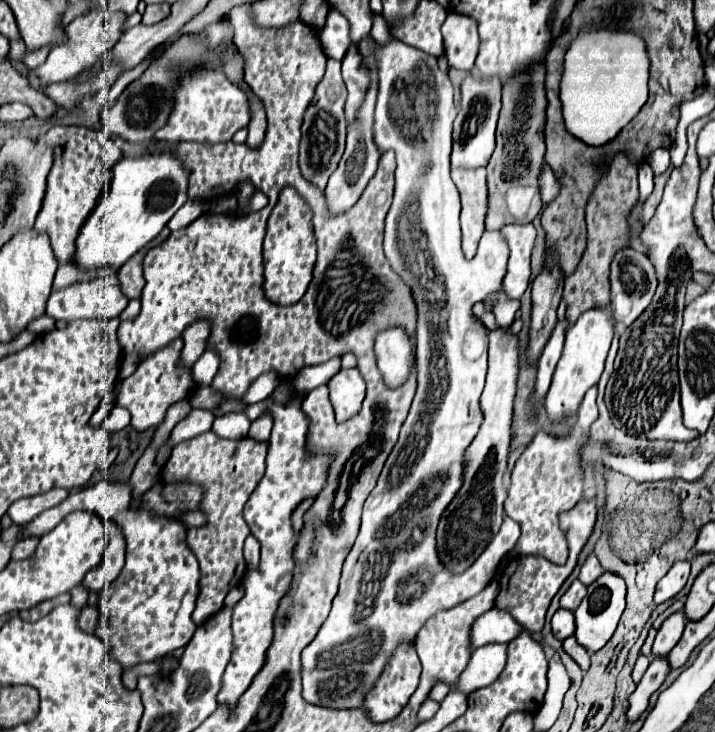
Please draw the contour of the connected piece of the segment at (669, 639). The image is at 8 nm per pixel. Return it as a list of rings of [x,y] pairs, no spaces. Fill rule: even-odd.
[[[675,612],[671,614],[663,626],[659,628],[657,632],[657,638],[653,642],[653,658],[663,658],[671,652],[671,648],[679,642],[681,634],[683,634],[683,628],[685,628],[685,614],[681,612]]]

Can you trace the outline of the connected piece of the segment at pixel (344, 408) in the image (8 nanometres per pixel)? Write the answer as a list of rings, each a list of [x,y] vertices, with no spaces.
[[[357,368],[339,370],[327,382],[327,388],[337,422],[345,422],[359,414],[361,402],[365,398],[365,380]]]

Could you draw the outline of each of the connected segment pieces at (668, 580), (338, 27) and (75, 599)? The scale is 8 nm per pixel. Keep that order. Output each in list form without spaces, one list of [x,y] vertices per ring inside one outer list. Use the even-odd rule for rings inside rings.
[[[685,560],[685,562],[675,562],[671,566],[671,570],[659,580],[657,584],[657,592],[655,592],[655,604],[661,604],[669,598],[673,598],[675,594],[679,594],[689,578],[689,572],[691,572],[691,564]]]
[[[329,10],[327,22],[325,22],[323,30],[319,32],[319,38],[321,38],[325,54],[329,58],[333,58],[333,60],[341,60],[345,50],[347,50],[347,46],[351,44],[347,20],[339,12]]]
[[[81,584],[71,590],[71,604],[75,604],[75,608],[83,608],[87,604],[87,598],[89,598],[89,592],[85,592]]]

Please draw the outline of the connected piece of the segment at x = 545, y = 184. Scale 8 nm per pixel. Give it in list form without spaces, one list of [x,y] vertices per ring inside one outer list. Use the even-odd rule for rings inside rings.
[[[543,166],[543,174],[541,174],[541,194],[543,194],[543,198],[551,200],[557,192],[559,192],[559,182],[555,180],[551,168]]]

